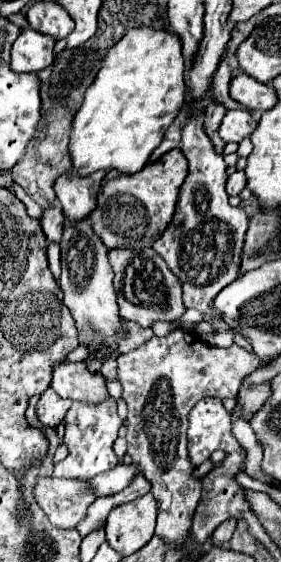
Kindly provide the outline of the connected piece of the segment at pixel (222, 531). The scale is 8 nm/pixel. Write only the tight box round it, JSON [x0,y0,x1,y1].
[210,518,236,546]

